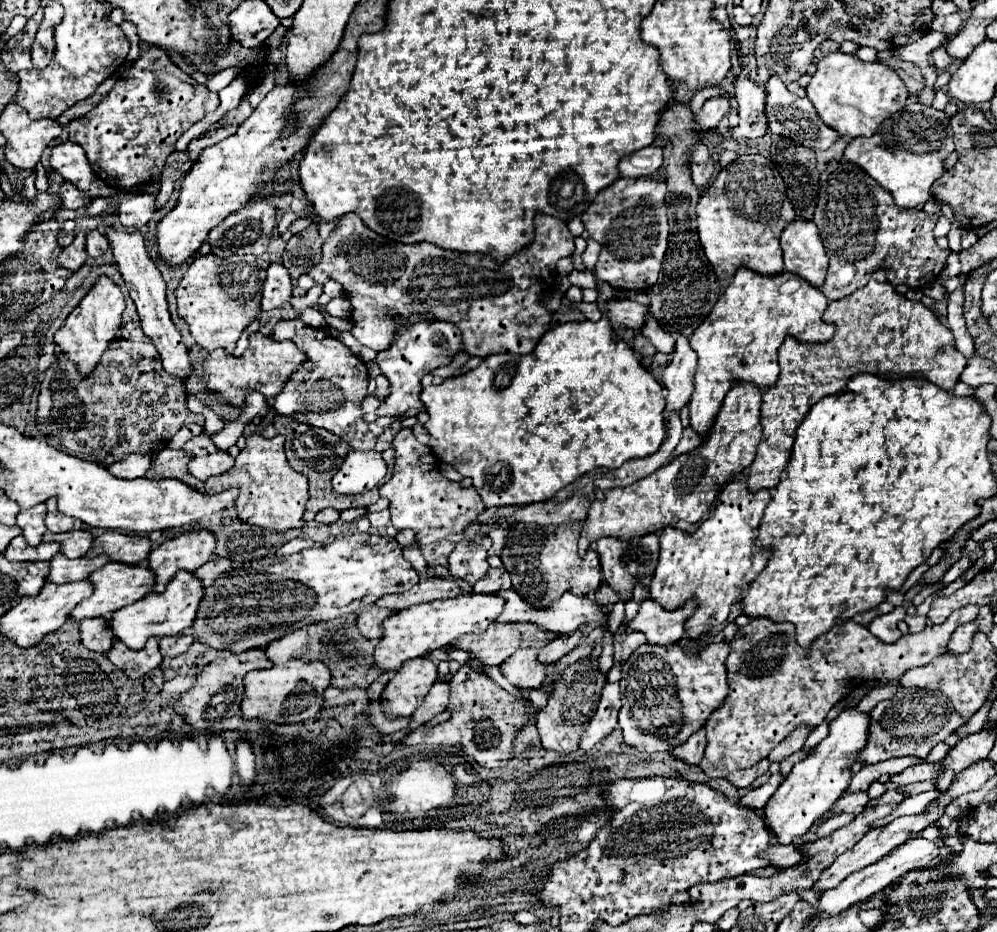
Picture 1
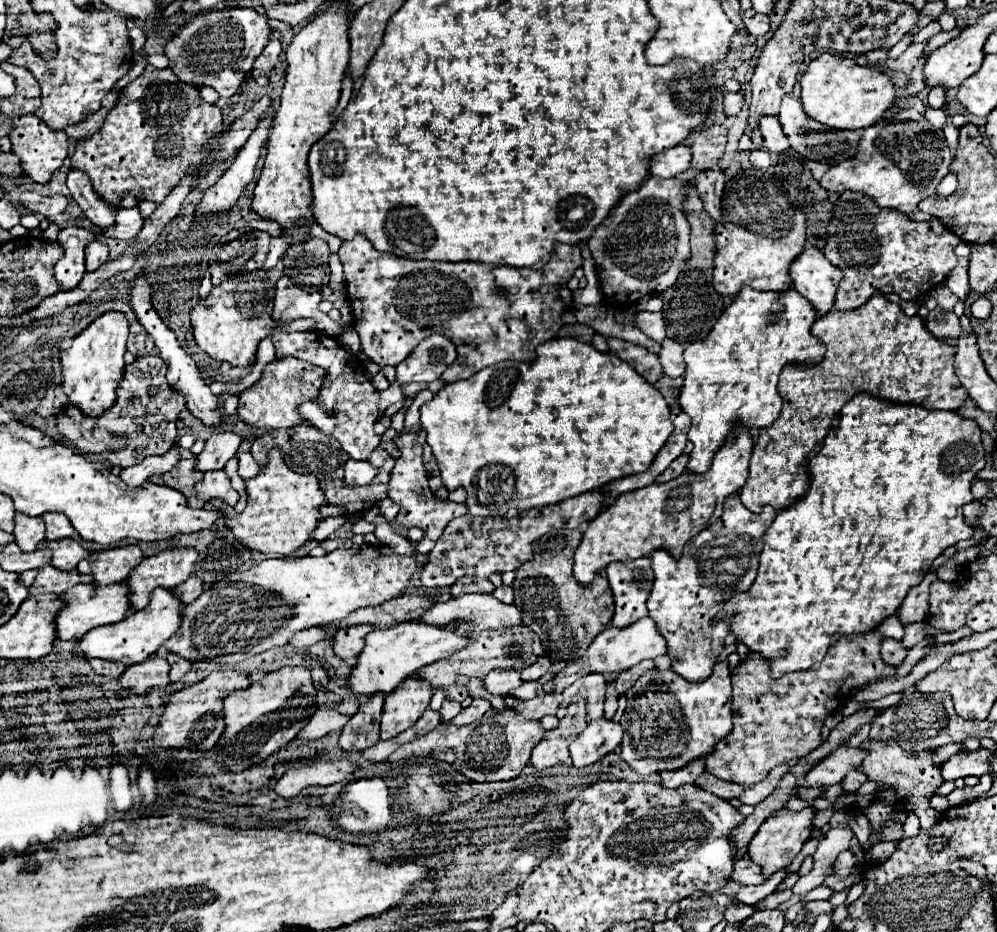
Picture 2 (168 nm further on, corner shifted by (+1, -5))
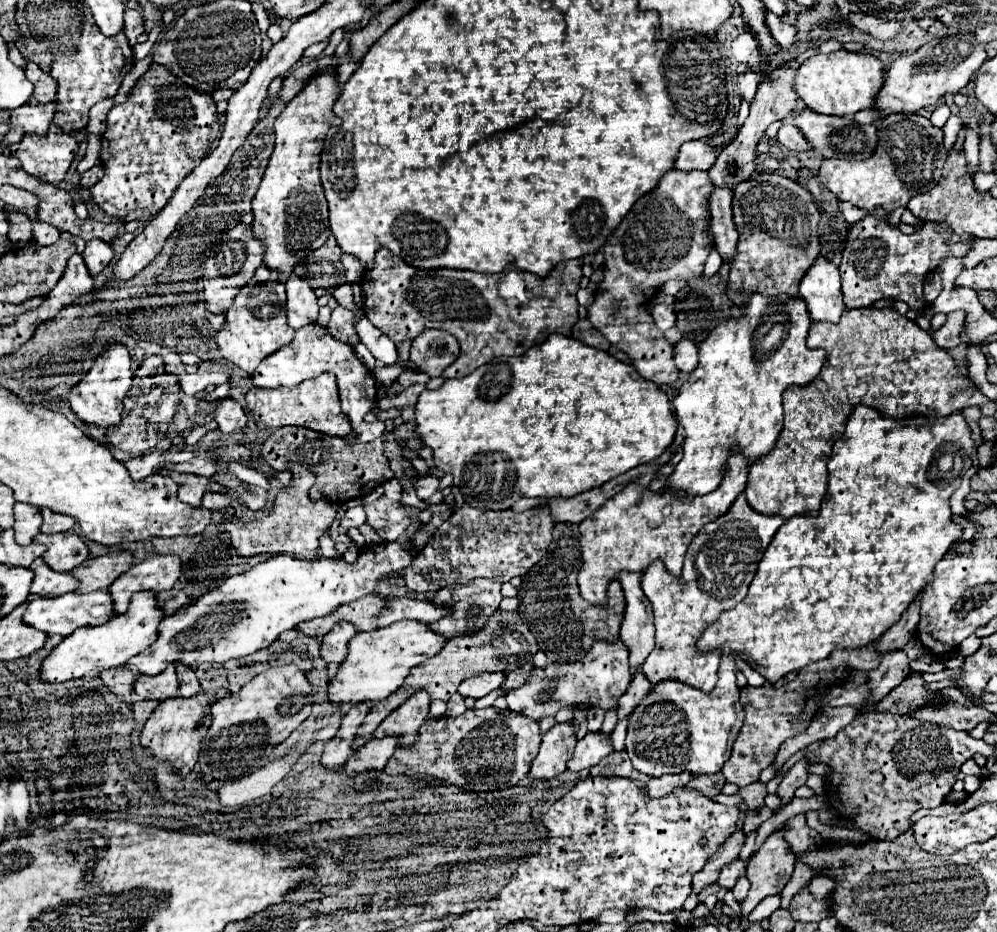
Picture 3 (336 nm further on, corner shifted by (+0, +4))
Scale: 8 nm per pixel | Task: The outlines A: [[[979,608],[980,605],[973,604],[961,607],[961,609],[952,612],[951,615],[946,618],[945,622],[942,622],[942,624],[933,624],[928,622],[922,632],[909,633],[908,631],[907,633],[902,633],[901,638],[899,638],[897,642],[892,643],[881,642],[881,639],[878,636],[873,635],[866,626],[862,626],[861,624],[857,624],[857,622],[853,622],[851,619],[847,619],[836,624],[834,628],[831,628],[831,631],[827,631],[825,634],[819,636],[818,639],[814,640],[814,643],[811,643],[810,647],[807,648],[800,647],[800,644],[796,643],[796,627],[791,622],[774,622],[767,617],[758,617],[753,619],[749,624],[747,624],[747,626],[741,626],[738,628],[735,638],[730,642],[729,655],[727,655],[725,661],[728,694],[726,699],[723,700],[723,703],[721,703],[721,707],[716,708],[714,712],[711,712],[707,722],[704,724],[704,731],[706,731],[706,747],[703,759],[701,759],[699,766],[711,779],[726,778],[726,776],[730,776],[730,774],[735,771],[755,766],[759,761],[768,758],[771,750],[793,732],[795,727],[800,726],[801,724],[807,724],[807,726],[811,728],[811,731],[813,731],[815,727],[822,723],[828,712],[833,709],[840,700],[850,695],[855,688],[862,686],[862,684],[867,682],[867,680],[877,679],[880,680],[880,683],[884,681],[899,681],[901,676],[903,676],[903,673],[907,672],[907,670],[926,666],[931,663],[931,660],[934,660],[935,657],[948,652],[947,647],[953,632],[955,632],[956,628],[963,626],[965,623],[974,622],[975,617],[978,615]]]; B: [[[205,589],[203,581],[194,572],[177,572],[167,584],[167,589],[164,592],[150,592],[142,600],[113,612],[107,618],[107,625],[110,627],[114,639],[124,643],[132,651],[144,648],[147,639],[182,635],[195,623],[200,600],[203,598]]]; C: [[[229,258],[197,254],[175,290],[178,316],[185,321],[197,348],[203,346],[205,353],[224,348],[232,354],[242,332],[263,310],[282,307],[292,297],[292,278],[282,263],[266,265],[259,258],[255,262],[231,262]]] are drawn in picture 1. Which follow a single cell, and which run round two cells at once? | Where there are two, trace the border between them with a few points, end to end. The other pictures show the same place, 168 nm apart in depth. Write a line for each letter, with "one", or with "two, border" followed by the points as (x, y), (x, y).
A: one
B: one
C: two, border (267, 265), (260, 290), (259, 307), (261, 311)

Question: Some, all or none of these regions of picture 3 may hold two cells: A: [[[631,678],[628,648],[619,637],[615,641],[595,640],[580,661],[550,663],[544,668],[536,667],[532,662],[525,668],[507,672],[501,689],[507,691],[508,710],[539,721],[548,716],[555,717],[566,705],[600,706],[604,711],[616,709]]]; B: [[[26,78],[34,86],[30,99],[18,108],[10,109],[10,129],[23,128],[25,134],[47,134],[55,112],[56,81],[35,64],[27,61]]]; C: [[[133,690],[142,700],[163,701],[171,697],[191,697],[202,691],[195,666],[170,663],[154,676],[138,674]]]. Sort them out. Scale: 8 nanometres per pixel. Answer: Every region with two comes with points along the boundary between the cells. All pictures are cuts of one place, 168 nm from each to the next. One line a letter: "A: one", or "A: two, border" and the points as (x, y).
A: two, border (535, 666), (528, 678), (519, 687), (507, 691)
B: one
C: two, border (174, 663), (177, 680), (179, 696)

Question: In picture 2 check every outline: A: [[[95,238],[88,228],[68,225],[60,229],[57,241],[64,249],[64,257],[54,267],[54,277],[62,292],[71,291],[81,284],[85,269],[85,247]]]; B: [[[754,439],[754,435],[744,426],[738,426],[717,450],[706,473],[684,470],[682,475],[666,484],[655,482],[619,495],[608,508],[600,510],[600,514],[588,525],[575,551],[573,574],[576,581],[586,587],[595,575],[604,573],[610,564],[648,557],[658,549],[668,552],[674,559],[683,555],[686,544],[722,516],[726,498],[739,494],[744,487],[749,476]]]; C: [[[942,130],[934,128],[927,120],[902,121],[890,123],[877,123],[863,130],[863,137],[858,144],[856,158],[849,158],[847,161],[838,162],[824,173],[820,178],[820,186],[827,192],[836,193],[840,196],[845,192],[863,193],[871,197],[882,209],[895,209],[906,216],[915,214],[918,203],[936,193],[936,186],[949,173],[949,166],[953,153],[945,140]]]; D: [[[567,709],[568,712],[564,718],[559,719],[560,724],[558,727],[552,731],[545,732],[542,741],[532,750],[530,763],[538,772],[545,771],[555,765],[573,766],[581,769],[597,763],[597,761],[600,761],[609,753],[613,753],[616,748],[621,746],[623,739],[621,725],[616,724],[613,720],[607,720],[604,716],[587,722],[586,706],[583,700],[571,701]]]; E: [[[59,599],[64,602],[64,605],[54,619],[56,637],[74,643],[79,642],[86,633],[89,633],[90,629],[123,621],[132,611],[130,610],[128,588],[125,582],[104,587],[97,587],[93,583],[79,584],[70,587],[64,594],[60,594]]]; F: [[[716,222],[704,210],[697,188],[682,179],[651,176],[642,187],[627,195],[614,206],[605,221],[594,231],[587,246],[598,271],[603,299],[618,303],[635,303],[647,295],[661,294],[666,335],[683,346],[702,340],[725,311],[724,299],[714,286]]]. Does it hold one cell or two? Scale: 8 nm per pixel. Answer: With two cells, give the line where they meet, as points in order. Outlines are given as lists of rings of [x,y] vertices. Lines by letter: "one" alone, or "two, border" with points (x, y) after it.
A: one
B: one
C: one
D: two, border (588, 722), (568, 746), (573, 765)
E: one
F: two, border (690, 185), (683, 209), (690, 227), (691, 255), (683, 263), (674, 284), (660, 293)

